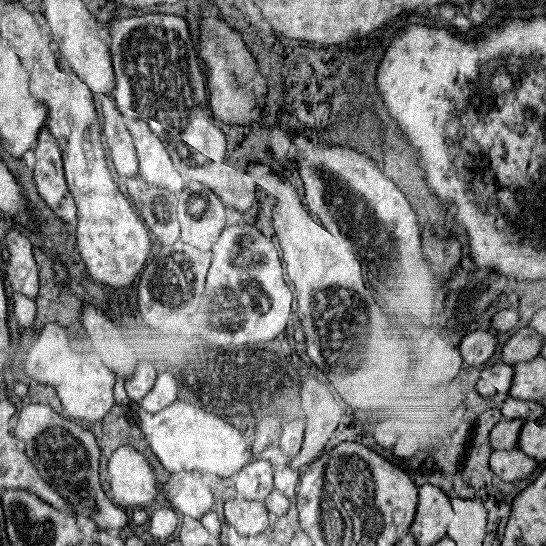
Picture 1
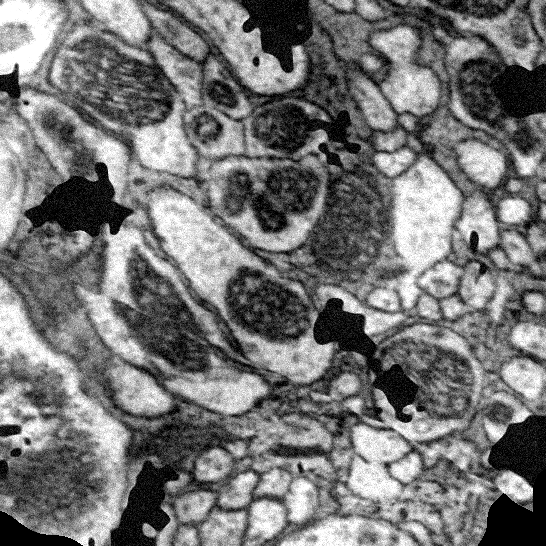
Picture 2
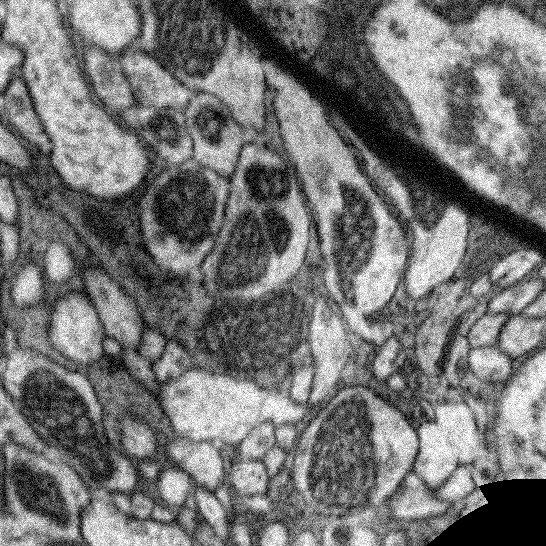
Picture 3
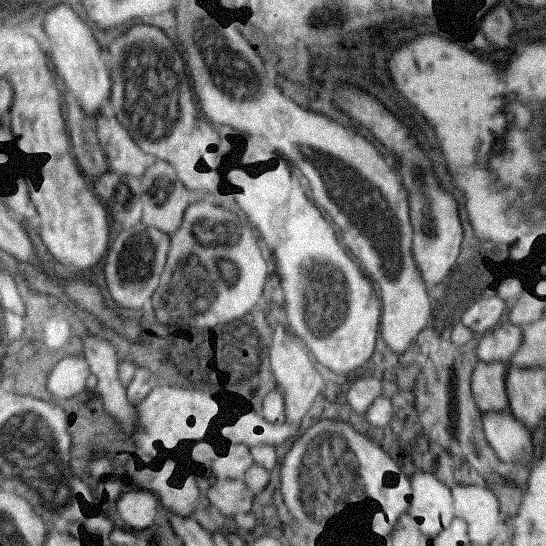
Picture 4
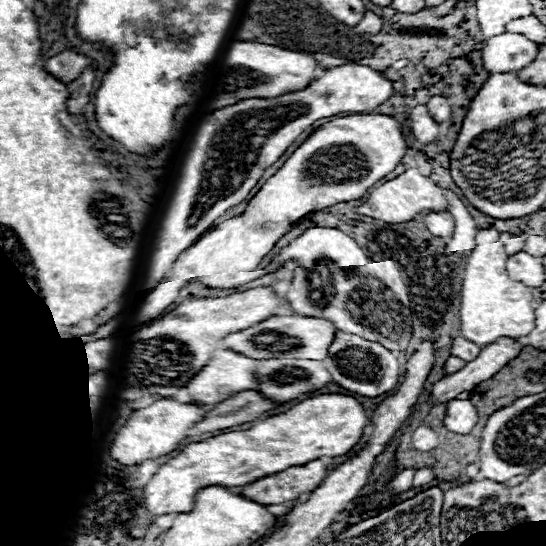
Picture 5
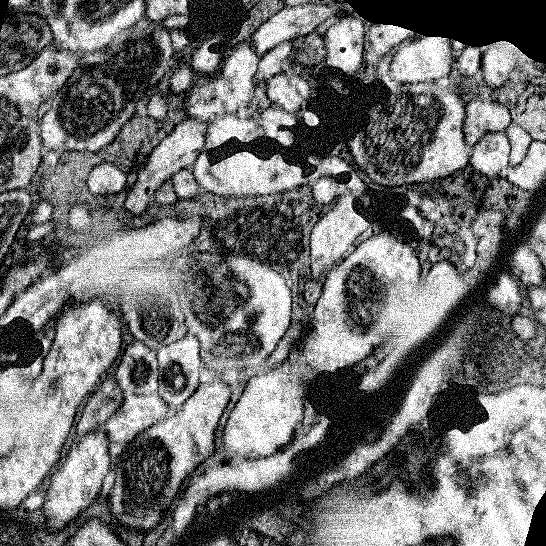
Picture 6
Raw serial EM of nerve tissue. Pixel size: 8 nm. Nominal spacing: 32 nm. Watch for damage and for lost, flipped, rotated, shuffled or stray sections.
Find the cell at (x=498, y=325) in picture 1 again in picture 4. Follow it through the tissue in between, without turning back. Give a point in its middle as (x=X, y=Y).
(x=510, y=289)

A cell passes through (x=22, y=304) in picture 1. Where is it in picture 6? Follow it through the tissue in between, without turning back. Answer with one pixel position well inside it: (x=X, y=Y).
(x=43, y=213)

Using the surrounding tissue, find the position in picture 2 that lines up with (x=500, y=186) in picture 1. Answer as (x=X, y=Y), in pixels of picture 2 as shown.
(x=57, y=424)

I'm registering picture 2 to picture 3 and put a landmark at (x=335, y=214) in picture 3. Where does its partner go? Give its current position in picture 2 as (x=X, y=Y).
(x=241, y=272)

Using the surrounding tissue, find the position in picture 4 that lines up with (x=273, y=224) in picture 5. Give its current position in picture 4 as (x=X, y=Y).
(x=281, y=229)

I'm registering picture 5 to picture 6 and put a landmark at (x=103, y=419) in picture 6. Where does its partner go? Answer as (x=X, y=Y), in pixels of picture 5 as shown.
(x=222, y=404)

